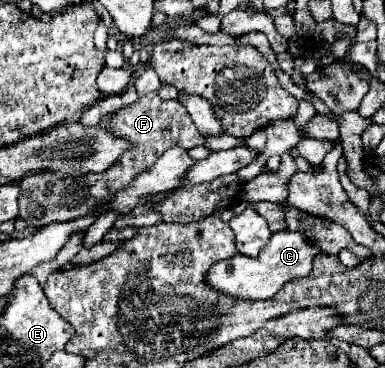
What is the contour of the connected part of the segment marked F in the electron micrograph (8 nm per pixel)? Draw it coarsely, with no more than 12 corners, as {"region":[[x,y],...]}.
{"region":[[156,92],[98,126],[132,146],[106,172],[20,180],[28,226],[96,212],[170,146],[204,144]]}

